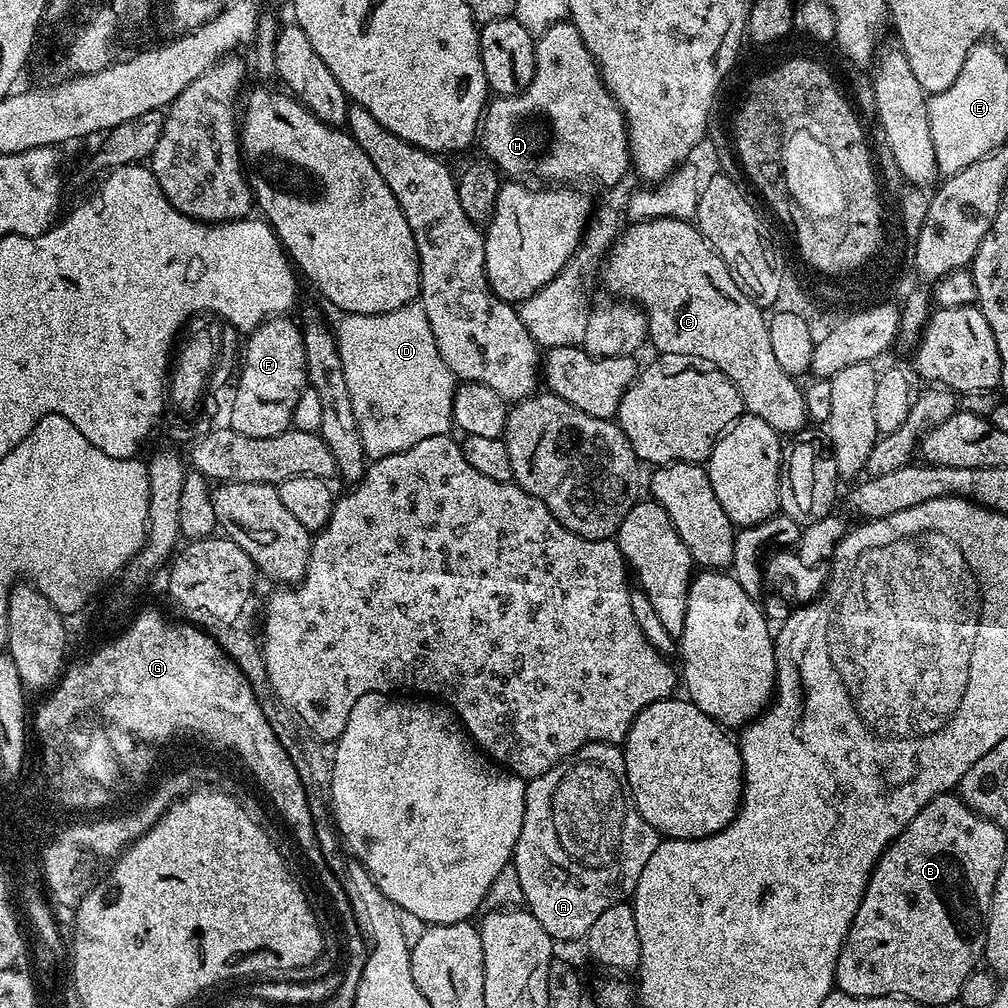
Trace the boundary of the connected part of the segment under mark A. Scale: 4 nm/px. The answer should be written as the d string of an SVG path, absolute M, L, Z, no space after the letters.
M594 742L582 746L572 756L565 756L550 771L527 781L522 830L510 864L518 874L523 903L542 922L542 930L556 942L583 941L590 926L594 926L605 910L627 901L635 892L642 869L650 862L650 854L654 854L660 841L650 822L638 814L628 785L623 751L615 744Z

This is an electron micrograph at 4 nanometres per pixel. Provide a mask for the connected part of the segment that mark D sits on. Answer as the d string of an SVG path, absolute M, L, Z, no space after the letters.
M418 302L402 306L398 310L390 310L386 314L354 314L341 315L341 320L334 324L336 345L342 358L342 370L346 370L346 386L350 386L350 402L354 402L354 418L358 418L358 430L364 443L364 451L369 461L381 460L390 454L398 454L410 450L410 446L422 442L422 438L447 436L453 431L452 397L456 395L458 387L457 377L451 375L442 362L442 354L438 354L438 346L434 342L434 334L428 329L426 310Z

